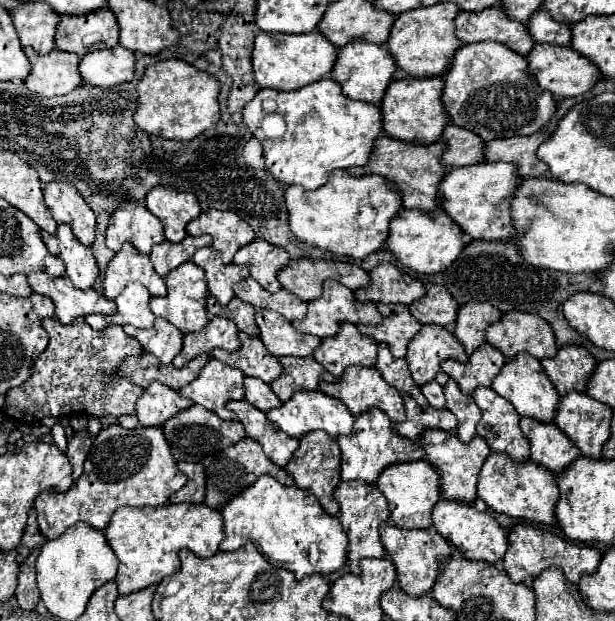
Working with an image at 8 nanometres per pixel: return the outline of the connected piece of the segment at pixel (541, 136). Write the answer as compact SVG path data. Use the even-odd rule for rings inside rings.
M537 132L531 136L511 136L487 142L485 160L489 162L513 162L519 166L519 174L523 178L539 178L547 174L547 164L543 164L535 152L543 140L547 140L547 132Z

